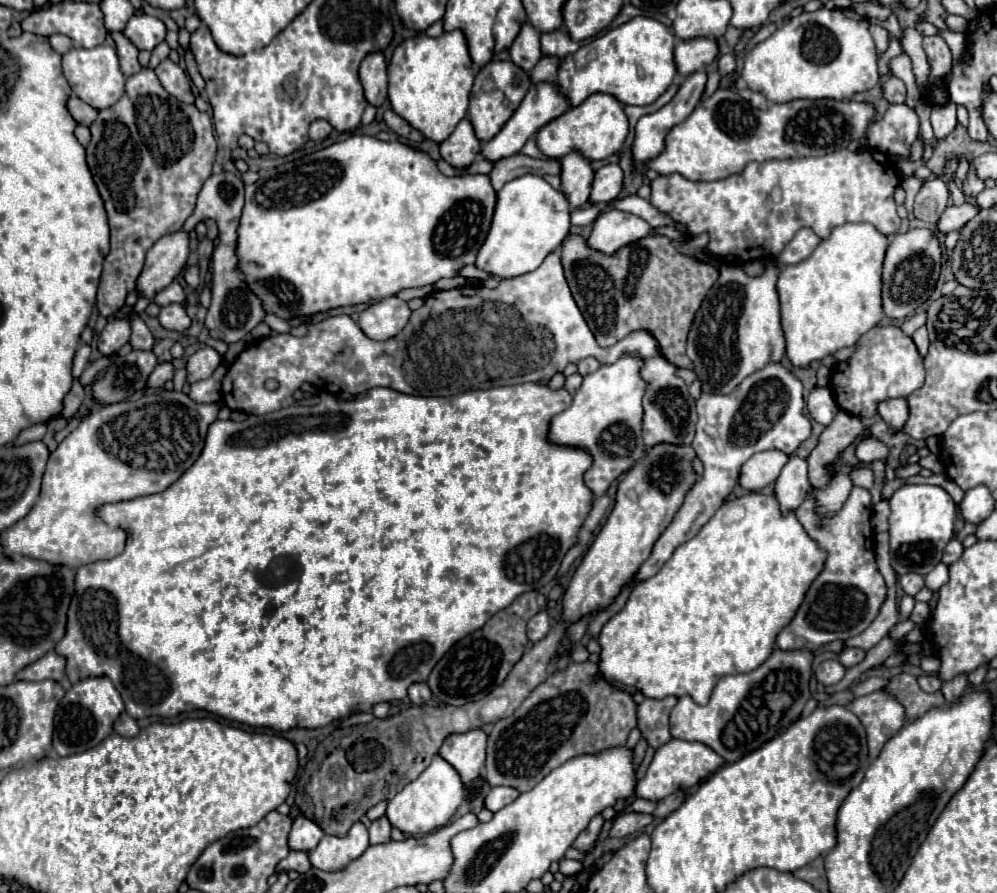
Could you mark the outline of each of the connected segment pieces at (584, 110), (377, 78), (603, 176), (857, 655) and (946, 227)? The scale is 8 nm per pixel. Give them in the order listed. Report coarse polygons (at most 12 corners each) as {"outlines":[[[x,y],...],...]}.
{"outlines":[[[592,94],[540,128],[548,158],[616,154],[628,118],[614,96]],[[370,52],[360,64],[360,82],[370,104],[386,100],[384,52]],[[616,162],[596,170],[590,204],[616,200],[622,170]],[[846,648],[838,656],[844,668],[860,664],[866,652]],[[948,206],[938,222],[938,234],[960,230],[978,208]]]}

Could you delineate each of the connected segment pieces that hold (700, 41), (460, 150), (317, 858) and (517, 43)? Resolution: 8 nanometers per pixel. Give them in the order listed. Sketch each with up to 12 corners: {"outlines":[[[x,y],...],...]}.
{"outlines":[[[714,38],[678,40],[676,70],[682,78],[704,70],[718,56]],[[468,118],[440,144],[440,156],[466,168],[480,152]],[[356,822],[344,838],[324,836],[308,854],[312,868],[340,872],[368,848]],[[524,24],[510,60],[530,72],[540,56],[540,32]]]}

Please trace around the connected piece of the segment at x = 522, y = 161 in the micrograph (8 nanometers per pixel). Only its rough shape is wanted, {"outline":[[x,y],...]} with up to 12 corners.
{"outline":[[524,154],[494,162],[490,176],[498,192],[524,174],[560,174],[558,160]]}

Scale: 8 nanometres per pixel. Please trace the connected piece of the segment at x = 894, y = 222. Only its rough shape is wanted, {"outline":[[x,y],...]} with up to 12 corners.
{"outline":[[866,148],[652,180],[650,204],[736,264],[800,228],[900,228],[890,156]]}

